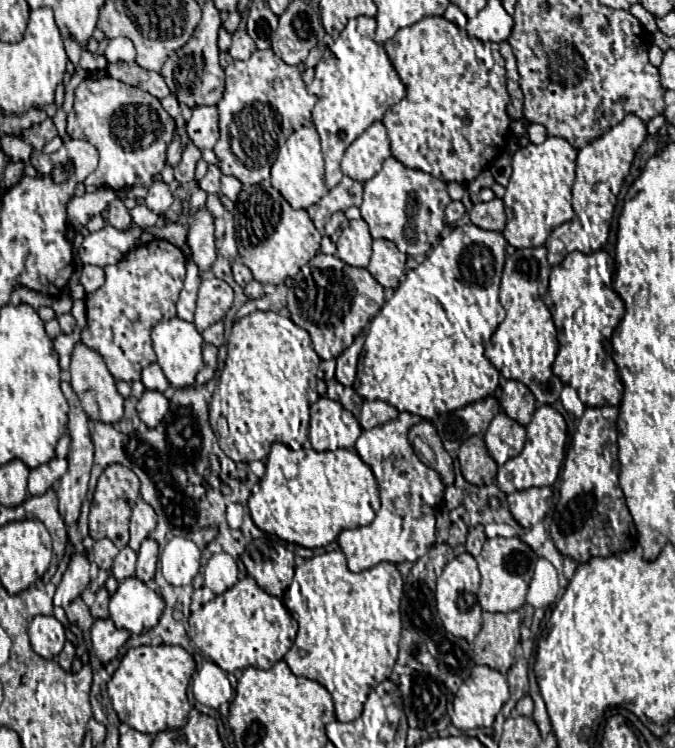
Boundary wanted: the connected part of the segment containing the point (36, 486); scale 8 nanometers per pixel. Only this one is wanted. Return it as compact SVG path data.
M54 458L48 464L30 470L30 478L28 478L28 492L30 492L30 496L44 494L46 490L50 490L54 486L54 482L58 482L62 478L66 468L68 468L66 460Z

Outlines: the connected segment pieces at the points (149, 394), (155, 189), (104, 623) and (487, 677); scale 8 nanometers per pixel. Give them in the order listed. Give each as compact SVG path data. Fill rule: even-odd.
M146 390L144 396L138 400L136 410L140 414L140 420L148 426L154 428L158 426L158 422L162 422L162 418L168 412L168 400L164 398L164 394L154 392L154 390Z
M154 182L148 188L148 196L146 196L146 206L154 212L154 214L164 214L172 204L172 194L168 190L168 186L164 182Z
M110 618L92 624L92 650L102 664L112 662L128 638L130 632L118 630Z
M474 666L470 676L458 688L453 700L452 724L460 730L492 726L496 714L502 710L504 702L508 700L508 682L506 676L498 670L490 670L488 666Z

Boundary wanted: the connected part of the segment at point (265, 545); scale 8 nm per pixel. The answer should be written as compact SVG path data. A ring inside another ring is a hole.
M266 536L252 540L246 546L242 562L264 592L282 598L294 578L294 558L284 542L274 536Z

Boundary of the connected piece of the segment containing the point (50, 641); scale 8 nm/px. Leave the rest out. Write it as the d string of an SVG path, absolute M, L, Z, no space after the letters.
M36 616L28 628L30 644L42 658L54 658L64 648L64 626L54 616Z

